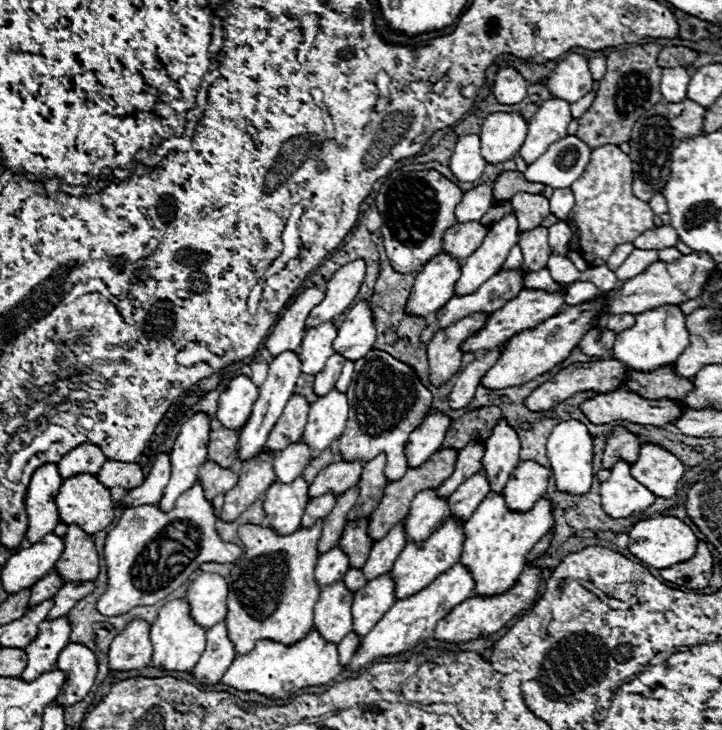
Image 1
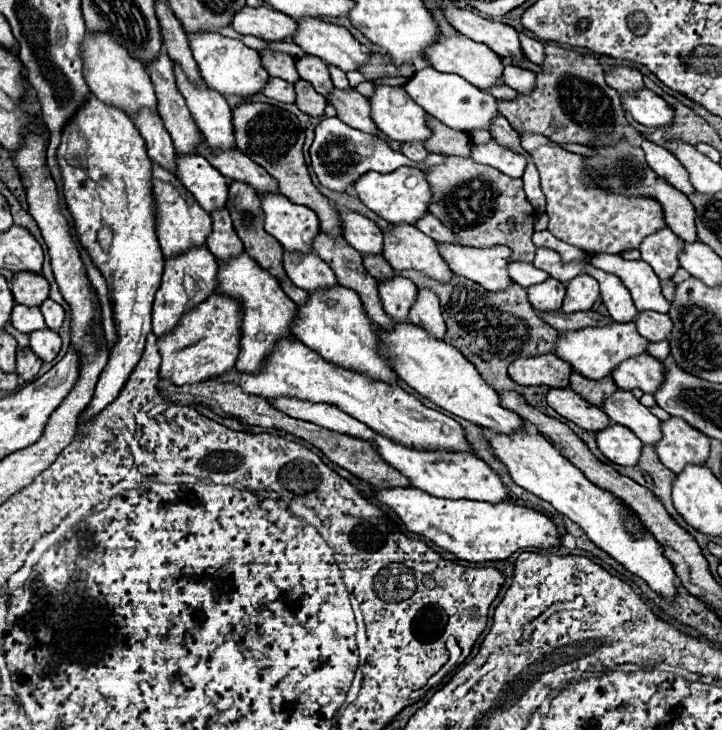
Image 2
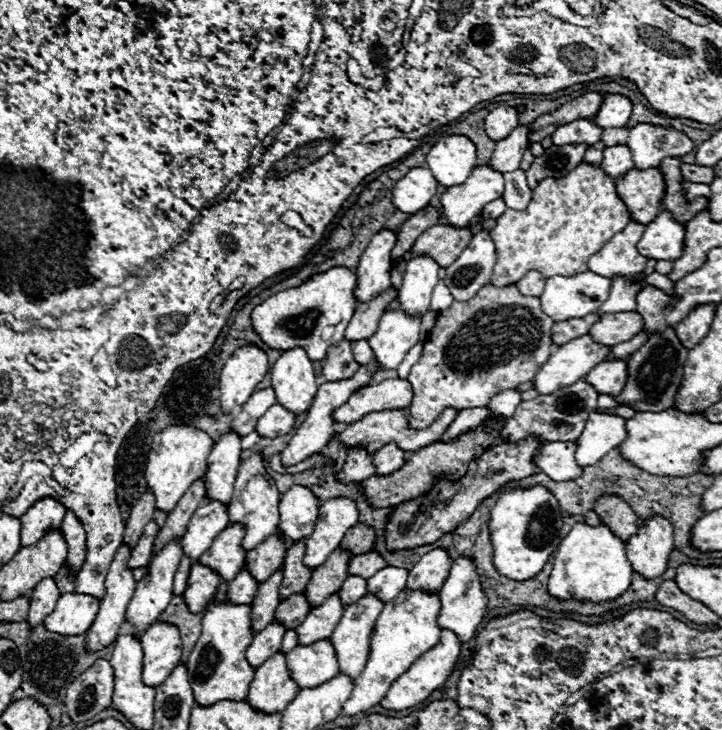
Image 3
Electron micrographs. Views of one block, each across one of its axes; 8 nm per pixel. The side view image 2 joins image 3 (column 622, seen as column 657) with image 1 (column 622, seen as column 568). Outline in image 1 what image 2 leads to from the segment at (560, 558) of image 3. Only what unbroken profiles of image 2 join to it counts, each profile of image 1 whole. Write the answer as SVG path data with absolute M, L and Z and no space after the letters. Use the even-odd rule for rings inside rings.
M626 462L614 464L610 478L600 484L600 496L604 512L612 518L628 518L634 512L642 512L656 498L630 476L630 464Z

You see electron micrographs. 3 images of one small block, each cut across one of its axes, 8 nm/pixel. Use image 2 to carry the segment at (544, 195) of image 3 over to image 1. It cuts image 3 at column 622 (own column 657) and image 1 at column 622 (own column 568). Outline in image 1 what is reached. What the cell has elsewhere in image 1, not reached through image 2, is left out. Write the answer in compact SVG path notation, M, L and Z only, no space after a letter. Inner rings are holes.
M614 144L592 150L586 172L570 186L570 190L576 202L568 218L576 222L580 232L580 254L590 268L606 264L616 246L634 242L634 238L654 228L652 208L632 194L632 160Z

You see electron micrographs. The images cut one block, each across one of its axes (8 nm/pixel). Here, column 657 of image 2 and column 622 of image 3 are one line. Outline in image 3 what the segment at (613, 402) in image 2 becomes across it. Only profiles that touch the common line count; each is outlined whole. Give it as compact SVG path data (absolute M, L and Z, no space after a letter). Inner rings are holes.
M592 412L586 424L586 432L576 440L576 462L580 466L596 464L612 448L620 446L626 440L626 418L614 414Z

